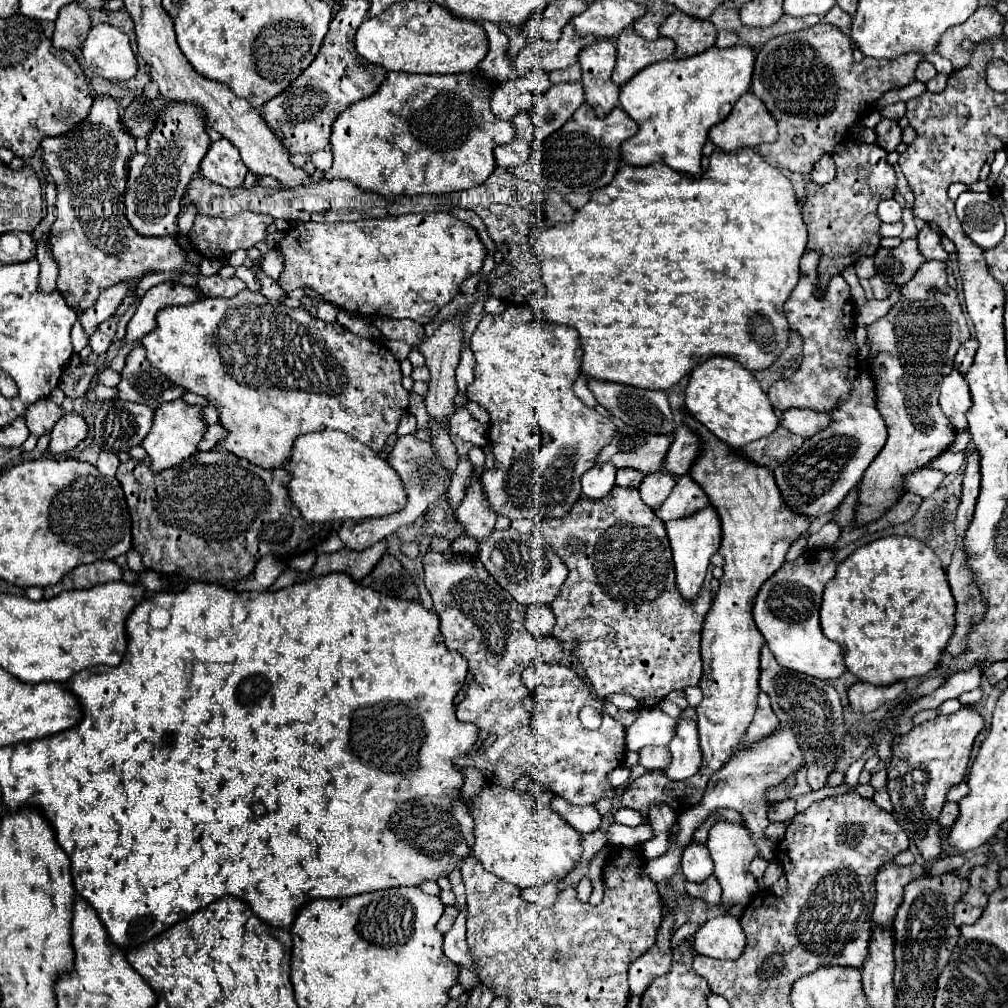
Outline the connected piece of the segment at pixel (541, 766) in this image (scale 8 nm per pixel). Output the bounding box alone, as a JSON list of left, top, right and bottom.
[515,664,625,806]

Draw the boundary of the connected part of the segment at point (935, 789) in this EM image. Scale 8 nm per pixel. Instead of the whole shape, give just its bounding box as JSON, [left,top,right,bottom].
[887,706,983,860]

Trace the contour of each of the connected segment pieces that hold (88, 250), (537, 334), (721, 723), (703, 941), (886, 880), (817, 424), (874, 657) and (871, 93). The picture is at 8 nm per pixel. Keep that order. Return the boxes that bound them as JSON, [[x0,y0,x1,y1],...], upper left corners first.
[[41,96,247,312],[467,306,617,522],[683,412,811,780],[693,914,745,958],[871,862,925,930],[781,410,829,438],[823,536,955,684],[751,22,919,174]]

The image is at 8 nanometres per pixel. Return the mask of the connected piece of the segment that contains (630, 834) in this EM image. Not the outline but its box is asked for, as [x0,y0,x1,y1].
[607,824,653,846]

